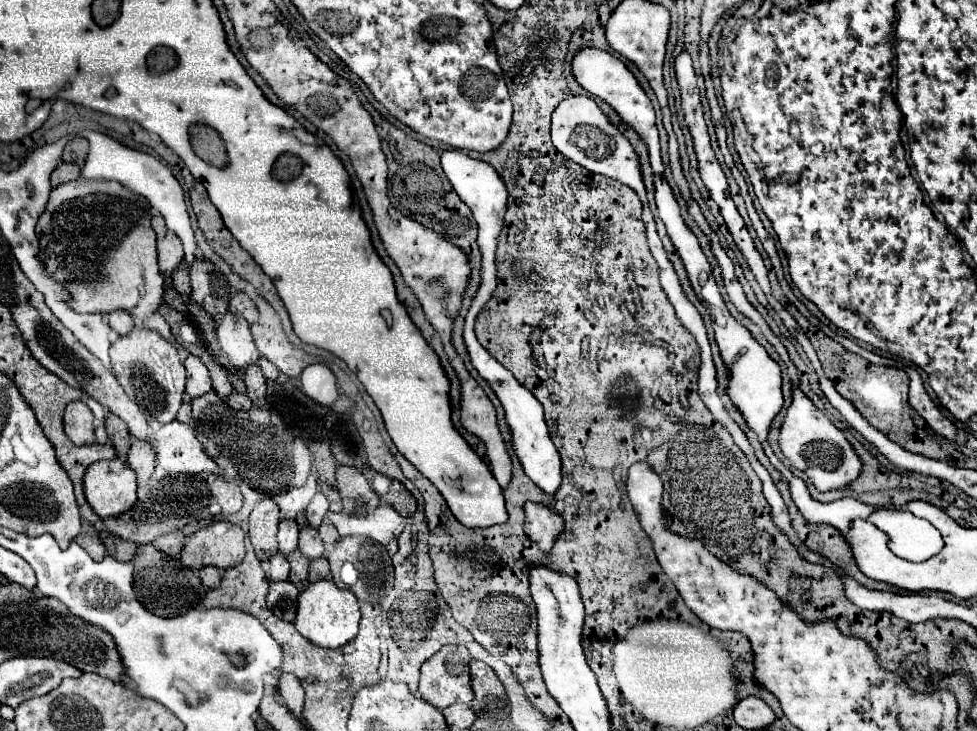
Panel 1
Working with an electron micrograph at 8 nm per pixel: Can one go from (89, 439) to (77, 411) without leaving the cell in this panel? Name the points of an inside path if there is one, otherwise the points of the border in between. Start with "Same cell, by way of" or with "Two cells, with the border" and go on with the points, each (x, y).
Same cell, by way of (82, 425)

